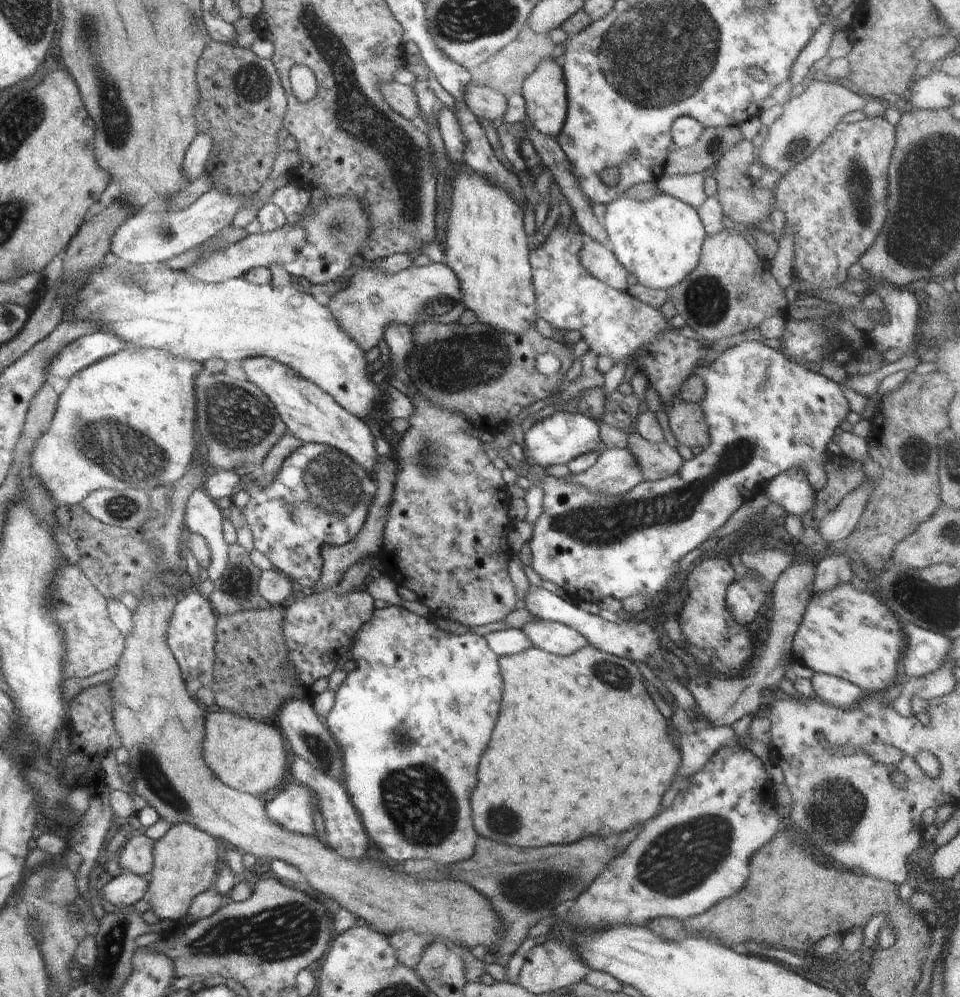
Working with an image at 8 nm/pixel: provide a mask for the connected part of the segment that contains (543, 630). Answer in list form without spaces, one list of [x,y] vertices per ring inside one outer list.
[[[537,619],[521,629],[534,647],[555,655],[575,653],[589,643],[577,630],[556,621]]]

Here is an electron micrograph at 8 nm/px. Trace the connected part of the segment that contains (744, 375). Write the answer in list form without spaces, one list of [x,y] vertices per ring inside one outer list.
[[[743,341],[733,347],[728,348],[724,353],[718,355],[716,360],[711,362],[705,369],[702,370],[705,394],[698,402],[700,404],[707,425],[709,426],[709,437],[711,442],[708,446],[702,449],[701,454],[692,457],[690,460],[684,461],[681,467],[673,474],[663,479],[658,479],[656,482],[642,481],[637,484],[632,490],[620,495],[597,495],[592,494],[589,490],[579,487],[574,483],[569,483],[561,479],[557,479],[551,475],[547,475],[544,479],[538,478],[535,475],[527,475],[528,479],[534,484],[543,488],[544,500],[543,511],[535,520],[532,538],[528,541],[530,546],[530,564],[534,572],[540,576],[541,580],[546,582],[554,582],[556,586],[560,586],[562,590],[572,597],[575,601],[600,602],[602,598],[612,596],[616,600],[624,600],[629,596],[639,595],[644,600],[656,598],[660,592],[664,592],[664,586],[672,580],[670,576],[676,574],[679,562],[697,547],[706,541],[718,528],[720,528],[727,520],[749,499],[754,497],[750,488],[756,484],[763,484],[773,479],[777,474],[788,470],[788,468],[797,466],[805,470],[807,479],[812,485],[814,491],[822,490],[824,483],[827,481],[825,473],[825,462],[829,456],[826,444],[830,440],[834,440],[839,433],[840,423],[846,419],[846,415],[850,411],[847,401],[840,391],[837,382],[811,371],[803,367],[801,364],[788,360],[778,348],[772,348],[760,341]]]

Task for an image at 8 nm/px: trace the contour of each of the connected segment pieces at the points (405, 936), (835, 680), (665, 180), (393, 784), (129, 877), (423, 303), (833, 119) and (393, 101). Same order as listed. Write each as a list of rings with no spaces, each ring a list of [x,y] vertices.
[[[399,931],[387,939],[395,950],[398,962],[410,970],[415,970],[425,946],[430,941],[439,940],[434,935],[421,935],[414,931]]]
[[[814,673],[811,683],[818,698],[843,709],[854,703],[860,704],[863,697],[863,690],[859,686],[839,676]]]
[[[697,172],[695,175],[669,175],[658,178],[657,187],[662,193],[680,199],[684,204],[699,209],[707,199],[704,194],[704,175]]]
[[[398,605],[374,609],[371,617],[356,633],[348,654],[351,656],[350,659],[356,661],[357,667],[347,673],[343,683],[335,692],[334,705],[326,718],[329,731],[341,748],[344,763],[344,789],[361,818],[372,849],[377,850],[384,858],[390,858],[400,864],[406,860],[430,858],[440,865],[455,865],[460,861],[471,859],[477,836],[472,826],[472,818],[470,818],[470,796],[472,796],[472,790],[476,788],[478,762],[486,750],[486,744],[490,742],[490,732],[496,724],[498,710],[500,710],[503,680],[499,669],[499,656],[490,650],[483,636],[469,631],[463,634],[450,633],[438,627],[434,617],[419,616]]]
[[[119,872],[119,875],[107,880],[101,890],[103,902],[112,905],[128,905],[129,907],[142,898],[146,898],[149,890],[149,881],[133,872]]]
[[[431,262],[423,266],[387,273],[375,268],[362,269],[336,293],[322,298],[336,324],[366,353],[384,339],[386,327],[401,324],[411,329],[422,323],[458,322],[465,311],[456,275],[448,265]]]
[[[816,79],[807,81],[804,92],[783,105],[783,114],[769,127],[765,142],[757,145],[758,163],[785,175],[828,138],[841,122],[842,116],[854,110],[862,110],[866,103],[864,97],[843,85]]]
[[[392,79],[383,82],[379,89],[392,110],[401,114],[404,119],[409,120],[411,123],[421,125],[417,96],[412,86],[403,85]]]

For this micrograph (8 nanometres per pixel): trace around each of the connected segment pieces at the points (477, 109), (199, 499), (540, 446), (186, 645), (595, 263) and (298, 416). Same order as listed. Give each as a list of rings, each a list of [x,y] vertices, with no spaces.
[[[482,83],[468,84],[463,92],[464,104],[477,118],[486,118],[492,123],[500,123],[506,115],[507,95]]]
[[[204,489],[195,490],[187,500],[184,522],[186,533],[199,534],[208,545],[211,554],[208,576],[214,582],[221,578],[229,561],[229,544],[224,540],[222,510]]]
[[[558,411],[549,418],[534,423],[525,432],[524,440],[524,460],[529,464],[536,463],[542,468],[554,466],[554,464],[568,464],[581,454],[605,449],[604,443],[600,440],[597,421],[578,412]]]
[[[191,588],[183,592],[182,598],[174,605],[173,615],[169,620],[167,643],[192,697],[200,687],[210,687],[213,683],[217,617],[209,599],[204,598],[197,588]]]
[[[584,235],[580,258],[586,270],[589,270],[590,274],[608,286],[621,291],[627,291],[630,288],[628,284],[629,273],[614,256],[608,245],[603,245],[590,236]]]
[[[253,356],[241,360],[240,366],[246,380],[255,384],[272,401],[292,435],[303,443],[320,443],[341,450],[361,466],[368,476],[375,476],[373,468],[378,455],[374,449],[374,436],[362,419],[338,405],[319,386],[277,360]]]

